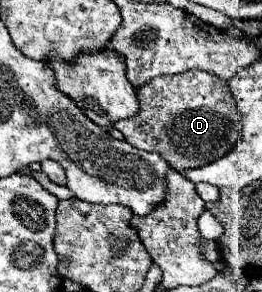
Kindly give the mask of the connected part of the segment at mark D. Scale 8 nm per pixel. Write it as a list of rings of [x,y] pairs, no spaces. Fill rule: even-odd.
[[[185,71],[181,75],[155,77],[137,89],[137,97],[141,103],[141,111],[131,119],[117,121],[115,127],[125,135],[127,143],[143,151],[159,153],[177,171],[213,163],[219,157],[227,155],[241,139],[241,113],[237,109],[237,101],[229,87],[229,81],[219,79],[209,71]]]

